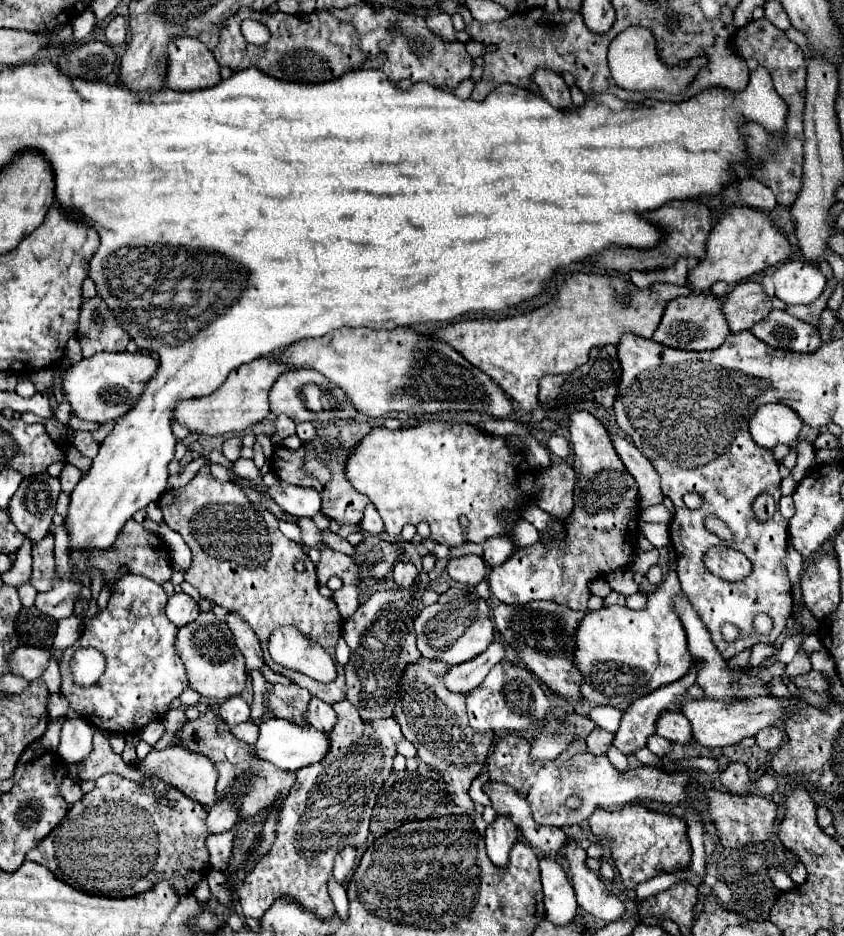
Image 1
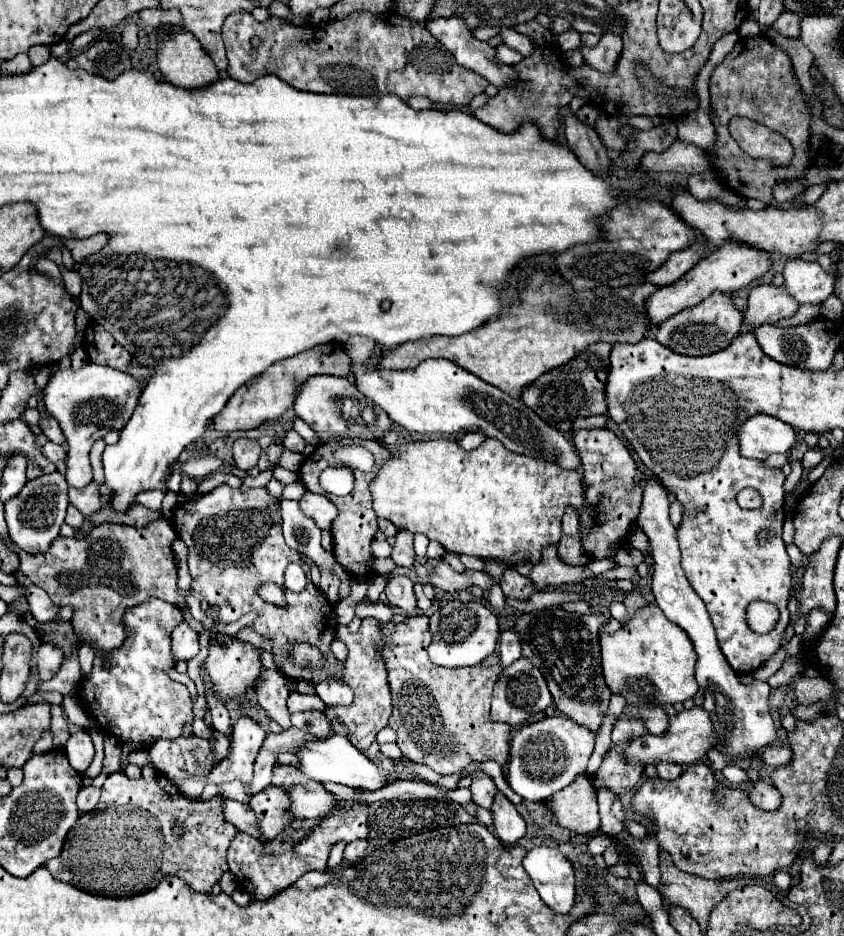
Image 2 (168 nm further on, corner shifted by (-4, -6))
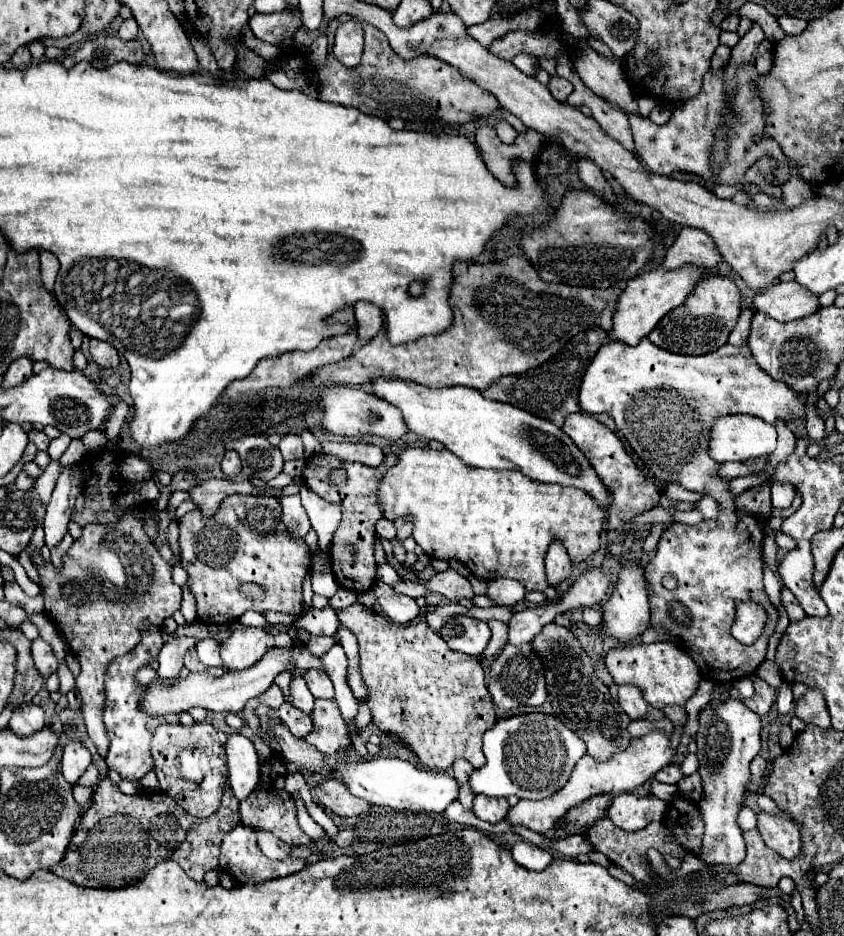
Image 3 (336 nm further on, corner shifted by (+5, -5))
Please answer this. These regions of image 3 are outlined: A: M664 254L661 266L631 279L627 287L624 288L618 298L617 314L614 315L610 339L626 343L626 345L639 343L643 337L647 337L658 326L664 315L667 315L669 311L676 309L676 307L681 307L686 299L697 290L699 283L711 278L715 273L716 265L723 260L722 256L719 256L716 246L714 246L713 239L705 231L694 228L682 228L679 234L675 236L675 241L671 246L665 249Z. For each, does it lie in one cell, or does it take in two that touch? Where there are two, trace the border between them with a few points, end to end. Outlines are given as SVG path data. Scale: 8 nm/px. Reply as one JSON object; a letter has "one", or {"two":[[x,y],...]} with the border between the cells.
{"A":{"two":[[660,267],[672,269],[682,264],[691,263],[708,267],[714,271]]}}

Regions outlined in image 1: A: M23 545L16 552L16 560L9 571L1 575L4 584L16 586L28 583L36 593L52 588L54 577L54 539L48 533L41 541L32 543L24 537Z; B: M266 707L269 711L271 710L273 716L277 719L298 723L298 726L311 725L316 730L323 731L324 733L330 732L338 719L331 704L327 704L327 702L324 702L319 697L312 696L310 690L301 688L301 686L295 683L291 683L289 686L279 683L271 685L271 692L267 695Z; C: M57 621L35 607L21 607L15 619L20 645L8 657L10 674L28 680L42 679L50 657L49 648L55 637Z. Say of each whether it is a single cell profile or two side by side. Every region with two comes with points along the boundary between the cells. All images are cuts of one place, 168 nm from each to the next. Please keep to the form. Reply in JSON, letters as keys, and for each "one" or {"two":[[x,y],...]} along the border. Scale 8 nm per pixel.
{"A":{"two":[[32,543],[31,572],[28,582]]},"B":{"two":[[312,696],[305,712],[305,717],[310,724]]},"C":{"two":[[20,645],[25,644],[48,648]]}}

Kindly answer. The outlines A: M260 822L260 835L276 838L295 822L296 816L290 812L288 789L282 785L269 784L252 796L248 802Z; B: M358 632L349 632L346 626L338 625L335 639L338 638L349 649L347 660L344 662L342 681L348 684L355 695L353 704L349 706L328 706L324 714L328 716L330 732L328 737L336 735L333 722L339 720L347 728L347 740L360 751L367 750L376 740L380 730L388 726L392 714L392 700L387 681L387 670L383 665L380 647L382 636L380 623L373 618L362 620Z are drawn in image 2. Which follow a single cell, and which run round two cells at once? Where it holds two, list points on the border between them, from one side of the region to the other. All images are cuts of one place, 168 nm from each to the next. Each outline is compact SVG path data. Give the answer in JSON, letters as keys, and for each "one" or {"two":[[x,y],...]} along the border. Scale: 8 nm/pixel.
{"A":"one","B":"one"}

